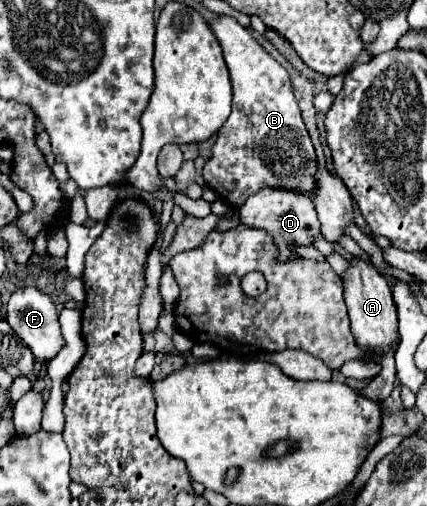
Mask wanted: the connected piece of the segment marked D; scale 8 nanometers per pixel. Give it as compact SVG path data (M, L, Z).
M267 188L267 190L259 190L255 196L249 196L247 202L239 208L239 220L245 226L265 230L267 234L273 236L279 262L289 262L289 260L299 258L299 254L295 252L293 246L295 244L313 246L315 236L321 232L313 200L307 198L307 194L295 194L295 192L287 192L287 190Z

